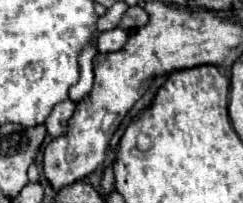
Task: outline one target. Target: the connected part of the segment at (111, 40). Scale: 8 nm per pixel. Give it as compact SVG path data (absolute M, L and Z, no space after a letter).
M114 28L114 30L102 32L102 34L98 36L96 46L98 46L98 52L108 54L108 52L120 50L120 48L126 44L126 40L128 40L128 32L122 30L122 28Z

